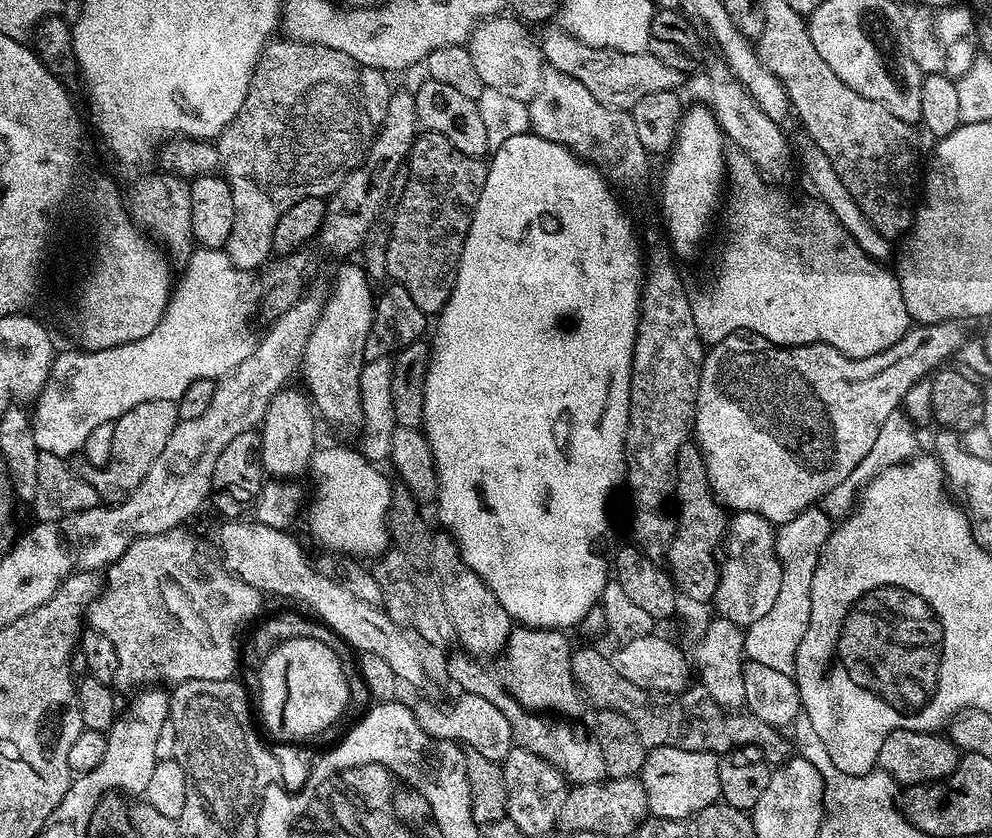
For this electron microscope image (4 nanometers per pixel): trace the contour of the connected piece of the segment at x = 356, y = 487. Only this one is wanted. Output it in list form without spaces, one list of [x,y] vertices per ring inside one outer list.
[[[338,446],[319,447],[312,455],[310,474],[314,476],[314,502],[308,512],[308,526],[311,532],[331,551],[364,558],[362,556],[374,551],[380,537],[387,533],[387,515],[392,501],[392,482],[362,455]]]

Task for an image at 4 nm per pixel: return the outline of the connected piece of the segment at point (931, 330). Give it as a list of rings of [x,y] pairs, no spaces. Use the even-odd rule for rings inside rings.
[[[946,320],[942,323],[916,324],[908,329],[900,341],[894,342],[886,350],[874,354],[872,357],[864,357],[855,360],[826,344],[806,344],[796,347],[780,347],[763,336],[751,334],[733,334],[717,340],[704,353],[702,370],[698,378],[698,394],[696,395],[696,419],[694,421],[694,443],[700,449],[708,485],[712,493],[720,501],[725,509],[733,513],[753,512],[773,526],[785,524],[792,520],[799,512],[805,512],[817,502],[823,501],[828,492],[834,490],[869,454],[870,448],[875,445],[879,431],[890,414],[894,414],[903,405],[905,394],[918,380],[925,379],[929,374],[935,373],[954,352],[958,351],[968,334],[967,323],[964,320]]]

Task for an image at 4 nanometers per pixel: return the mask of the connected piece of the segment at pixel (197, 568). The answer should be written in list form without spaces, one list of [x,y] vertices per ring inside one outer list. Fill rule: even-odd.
[[[179,526],[162,534],[140,536],[137,540],[131,541],[124,553],[107,569],[106,579],[103,581],[100,595],[88,607],[86,613],[87,627],[93,632],[105,635],[110,640],[111,645],[114,646],[114,653],[117,655],[117,672],[114,680],[116,684],[120,683],[124,688],[143,690],[149,686],[175,686],[187,680],[231,680],[237,675],[236,660],[238,664],[238,652],[236,656],[236,631],[259,610],[262,594],[258,589],[252,588],[245,580],[239,580],[238,577],[233,576],[224,567],[223,563],[217,559],[214,552],[214,557],[212,557],[211,550],[206,545],[200,544],[199,538],[194,533],[187,532],[186,529],[187,527]]]

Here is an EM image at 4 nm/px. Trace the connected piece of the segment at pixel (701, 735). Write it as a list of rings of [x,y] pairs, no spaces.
[[[577,647],[580,656],[572,654],[572,672],[579,690],[587,699],[592,699],[597,709],[603,710],[609,705],[618,714],[626,714],[630,722],[634,722],[634,730],[642,738],[649,749],[681,748],[691,752],[715,752],[723,754],[731,748],[755,746],[766,753],[769,761],[783,762],[789,759],[790,744],[783,740],[781,733],[762,722],[757,716],[747,711],[727,712],[710,694],[699,686],[689,686],[681,692],[649,692],[646,688],[634,686],[627,678],[616,680],[619,671],[612,672],[614,666],[608,668],[611,660],[604,664],[600,660],[605,653],[599,647]]]

